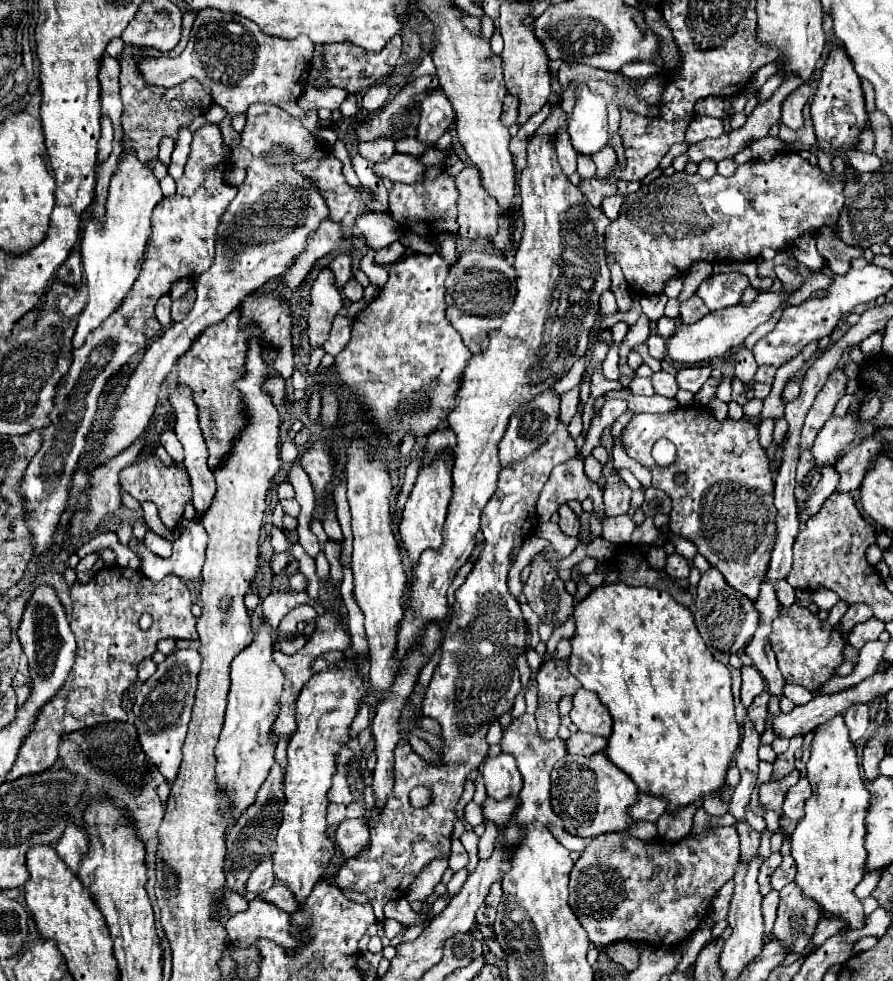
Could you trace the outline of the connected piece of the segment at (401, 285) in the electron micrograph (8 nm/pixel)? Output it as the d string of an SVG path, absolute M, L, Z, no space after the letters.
M434 252L434 254L408 254L402 260L394 262L394 266L390 266L390 270L388 270L390 272L388 282L380 288L376 298L354 318L354 322L352 322L352 338L350 338L350 342L344 346L344 350L334 360L334 370L336 370L336 376L338 376L338 388L346 390L348 398L358 402L358 408L360 408L366 424L380 438L386 438L390 446L400 446L406 434L412 434L414 438L428 436L430 432L434 432L440 426L440 422L446 422L450 410L454 410L454 406L458 404L458 386L462 386L462 370L466 368L466 362L472 358L472 352L462 342L462 336L452 326L452 322L446 318L446 300L444 300L446 286L444 286L444 282L446 282L446 278L450 274L450 266L452 264L440 252Z

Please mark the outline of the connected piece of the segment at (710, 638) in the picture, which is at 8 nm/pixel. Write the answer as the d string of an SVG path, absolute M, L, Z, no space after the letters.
M710 568L702 574L698 582L698 596L694 602L694 622L706 646L714 652L716 660L728 666L730 654L740 652L754 636L758 626L758 612L752 600L748 600L744 594L738 594L738 590L730 588L722 578L722 574Z

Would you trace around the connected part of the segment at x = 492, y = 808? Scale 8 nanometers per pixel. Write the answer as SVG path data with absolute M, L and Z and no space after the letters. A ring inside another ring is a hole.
M486 798L486 802L482 804L484 816L486 816L486 820L494 820L494 822L498 824L498 828L502 828L502 826L508 822L510 814L514 814L518 802L520 802L518 798L500 800L500 802L496 802L496 800L492 800L492 798Z

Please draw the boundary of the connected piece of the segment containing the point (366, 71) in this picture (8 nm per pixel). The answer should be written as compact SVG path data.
M394 36L384 50L380 52L368 52L368 50L362 50L354 44L326 44L322 48L322 58L326 62L326 68L328 68L328 80L330 80L330 86L338 86L338 88L344 88L348 92L362 92L364 88L370 88L374 86L380 78L388 76L396 62L398 62L398 56L402 54L402 38L400 36Z

